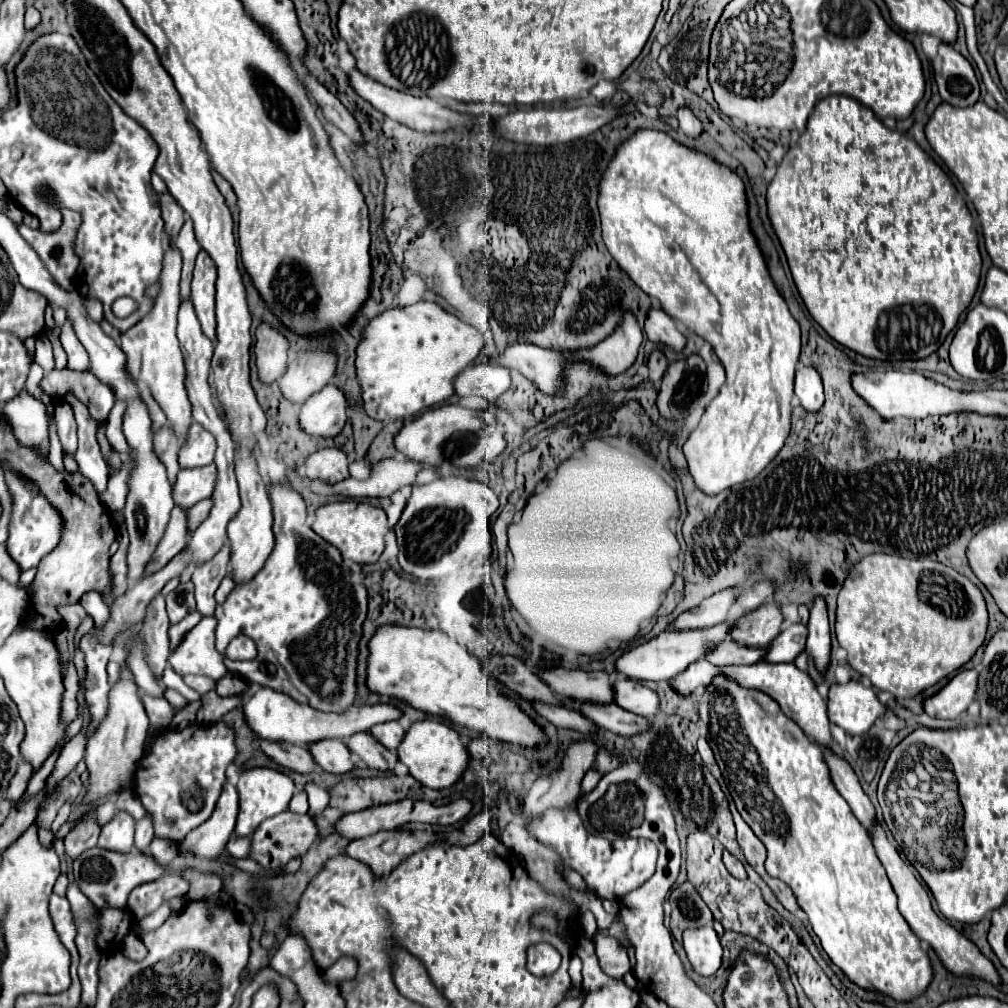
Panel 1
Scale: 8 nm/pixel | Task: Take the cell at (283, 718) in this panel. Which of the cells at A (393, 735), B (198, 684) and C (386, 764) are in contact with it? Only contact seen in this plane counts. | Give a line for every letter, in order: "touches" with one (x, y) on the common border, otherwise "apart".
A: touches (384, 722)
B: apart
C: touches (356, 731)

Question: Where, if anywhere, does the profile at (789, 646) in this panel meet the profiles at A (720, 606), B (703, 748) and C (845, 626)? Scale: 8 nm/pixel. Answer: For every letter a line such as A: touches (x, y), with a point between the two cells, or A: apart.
A: apart
B: apart
C: apart

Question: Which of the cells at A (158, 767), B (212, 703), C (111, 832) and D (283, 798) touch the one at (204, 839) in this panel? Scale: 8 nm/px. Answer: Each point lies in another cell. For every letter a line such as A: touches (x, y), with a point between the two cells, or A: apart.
A: touches (209, 815)
B: apart
C: apart
D: touches (238, 808)

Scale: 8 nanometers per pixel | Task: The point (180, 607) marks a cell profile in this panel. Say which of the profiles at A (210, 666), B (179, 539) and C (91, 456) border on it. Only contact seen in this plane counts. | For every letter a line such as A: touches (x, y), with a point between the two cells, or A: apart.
A: touches (184, 616)
B: apart
C: apart

